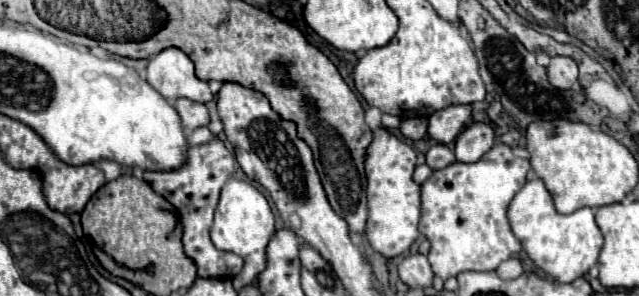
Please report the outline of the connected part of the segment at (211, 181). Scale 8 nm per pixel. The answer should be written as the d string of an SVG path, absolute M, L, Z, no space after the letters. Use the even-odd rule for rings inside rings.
M215 137L209 143L189 147L187 159L179 169L143 171L143 179L153 187L153 191L165 197L169 203L173 203L175 209L179 211L181 223L183 223L183 249L185 249L185 255L193 259L199 277L233 279L243 267L243 259L239 255L219 251L209 239L209 229L213 223L213 213L219 201L219 193L221 193L221 187L229 181L233 173L233 165L235 165L235 155L227 151L225 143L219 137Z

